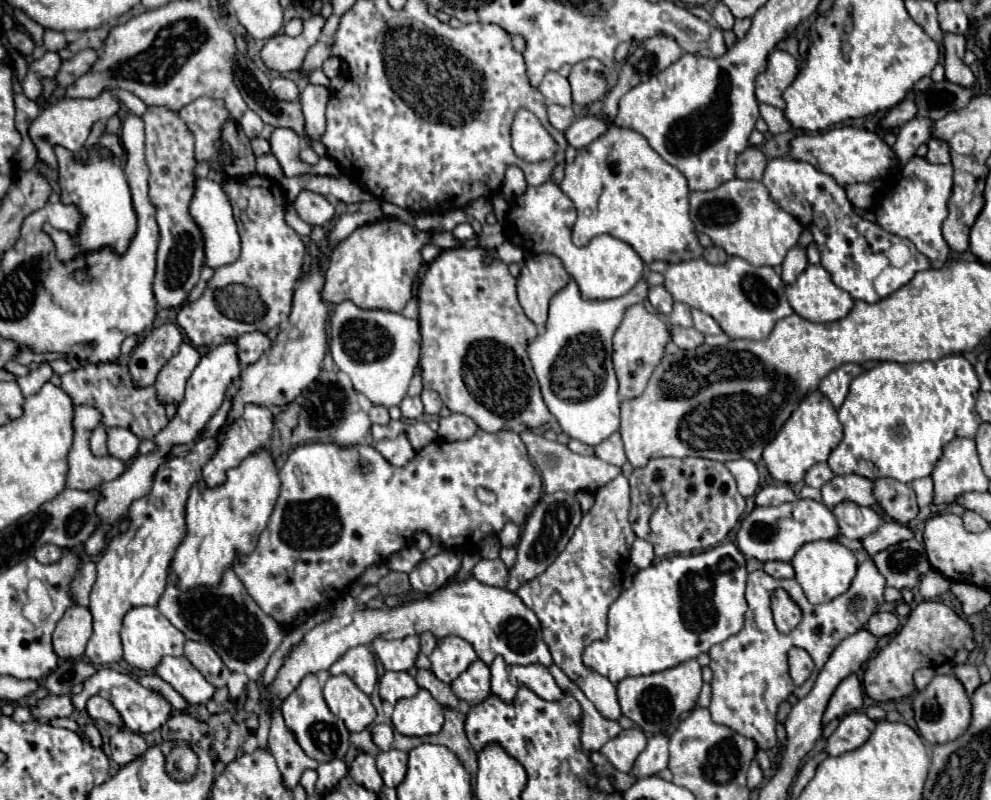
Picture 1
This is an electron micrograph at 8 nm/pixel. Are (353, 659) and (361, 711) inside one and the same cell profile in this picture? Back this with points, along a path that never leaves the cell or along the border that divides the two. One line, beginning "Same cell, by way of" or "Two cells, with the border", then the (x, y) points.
Two cells, with the border (329, 675), (345, 674), (349, 676), (363, 693), (370, 696)

